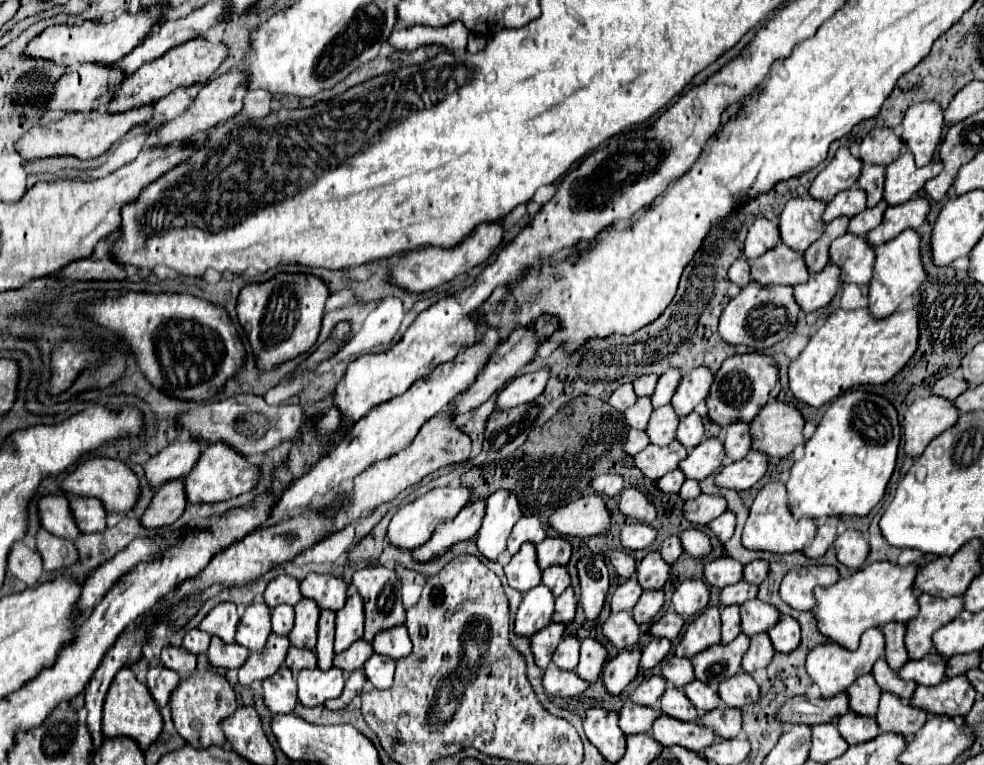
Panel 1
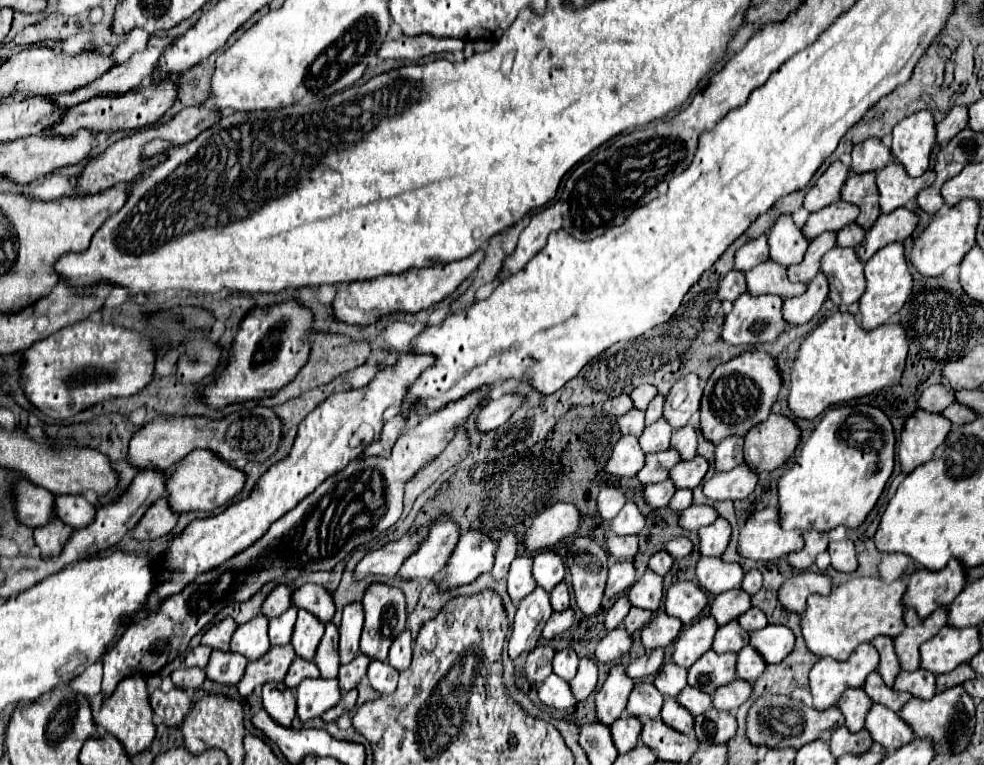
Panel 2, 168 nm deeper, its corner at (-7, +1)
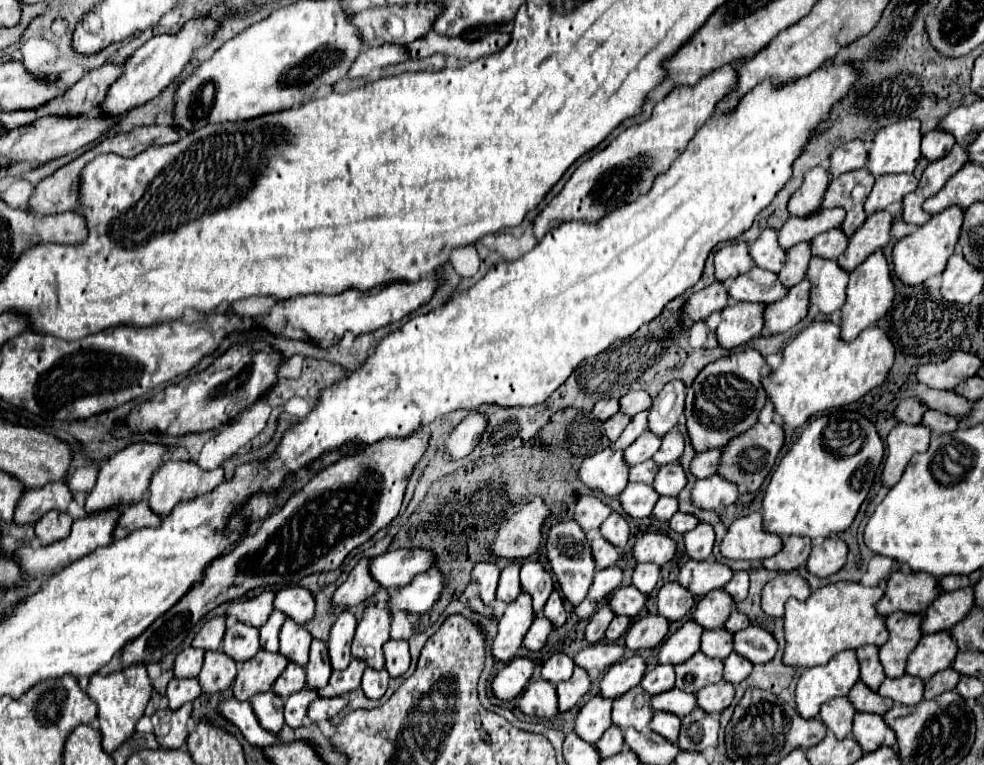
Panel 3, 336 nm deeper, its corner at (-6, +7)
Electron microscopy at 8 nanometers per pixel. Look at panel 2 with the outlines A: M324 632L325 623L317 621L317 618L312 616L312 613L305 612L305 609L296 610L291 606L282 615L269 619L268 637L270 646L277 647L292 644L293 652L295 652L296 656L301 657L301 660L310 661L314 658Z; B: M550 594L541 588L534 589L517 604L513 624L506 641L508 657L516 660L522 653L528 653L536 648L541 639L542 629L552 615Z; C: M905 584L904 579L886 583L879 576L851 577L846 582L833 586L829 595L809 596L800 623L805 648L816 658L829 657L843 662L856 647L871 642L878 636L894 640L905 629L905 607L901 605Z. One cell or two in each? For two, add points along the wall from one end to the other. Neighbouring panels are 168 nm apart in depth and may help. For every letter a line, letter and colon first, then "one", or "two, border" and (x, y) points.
A: two, border (297, 610), (296, 620), (292, 626), (289, 639), (290, 643)
B: one
C: one

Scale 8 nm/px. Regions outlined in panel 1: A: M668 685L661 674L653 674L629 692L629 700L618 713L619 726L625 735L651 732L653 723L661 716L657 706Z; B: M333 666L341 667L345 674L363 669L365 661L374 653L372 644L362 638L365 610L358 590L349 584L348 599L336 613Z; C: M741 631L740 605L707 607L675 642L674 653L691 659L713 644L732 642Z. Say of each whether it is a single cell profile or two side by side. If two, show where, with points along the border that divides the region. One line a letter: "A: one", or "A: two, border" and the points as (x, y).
A: two, border (629, 700), (642, 705), (656, 707)
B: two, border (361, 636), (349, 645), (336, 653)
C: two, border (720, 607), (721, 625), (720, 642)

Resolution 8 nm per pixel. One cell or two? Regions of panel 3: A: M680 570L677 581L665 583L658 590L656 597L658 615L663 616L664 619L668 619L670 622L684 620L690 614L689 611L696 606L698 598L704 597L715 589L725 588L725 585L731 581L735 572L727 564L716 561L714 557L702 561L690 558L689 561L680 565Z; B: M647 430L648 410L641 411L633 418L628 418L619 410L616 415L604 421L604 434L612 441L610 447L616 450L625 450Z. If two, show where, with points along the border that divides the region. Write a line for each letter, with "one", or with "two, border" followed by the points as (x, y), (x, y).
A: two, border (677, 580), (687, 588), (697, 598)
B: two, border (630, 418), (626, 427), (612, 442)

